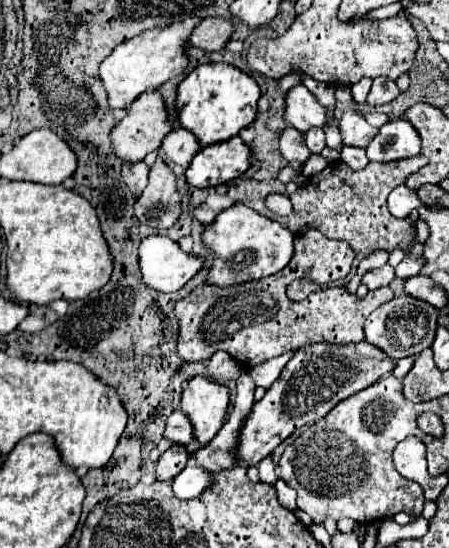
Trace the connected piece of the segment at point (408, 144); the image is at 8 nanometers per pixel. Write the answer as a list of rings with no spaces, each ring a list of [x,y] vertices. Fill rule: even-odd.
[[[391,119],[387,121],[373,141],[367,145],[369,161],[397,161],[405,157],[415,157],[421,151],[421,139],[409,121]]]

